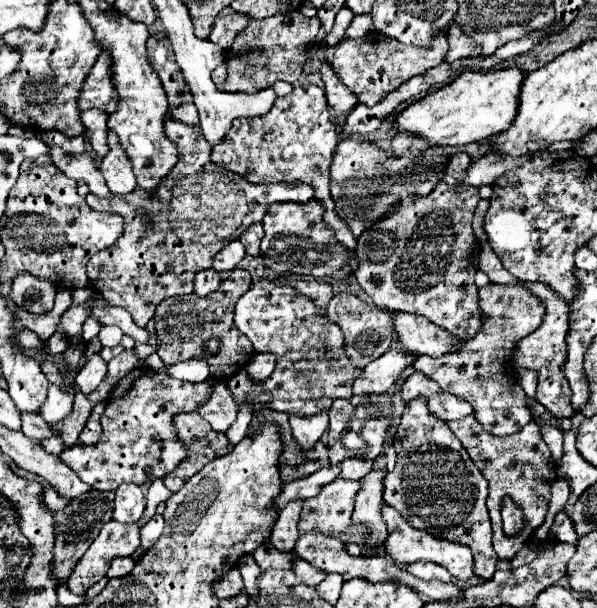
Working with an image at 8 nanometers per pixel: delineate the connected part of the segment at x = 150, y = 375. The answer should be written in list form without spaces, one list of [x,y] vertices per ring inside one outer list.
[[[146,366],[134,368],[110,394],[108,408],[100,418],[102,434],[98,442],[88,446],[74,444],[64,448],[58,458],[96,490],[116,490],[124,482],[144,484],[154,478],[162,478],[186,456],[186,448],[172,426],[172,416],[178,412],[192,412],[196,406],[206,402],[212,382],[214,378],[192,384],[174,380]]]

